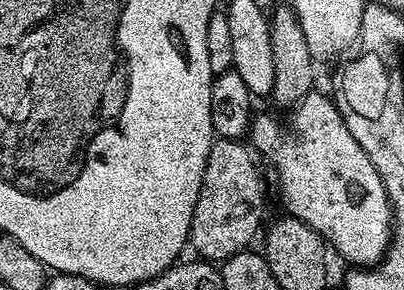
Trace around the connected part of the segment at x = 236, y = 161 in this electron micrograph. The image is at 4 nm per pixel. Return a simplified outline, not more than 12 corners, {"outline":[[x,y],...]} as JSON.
{"outline":[[214,140],[189,233],[223,263],[260,232],[265,199],[252,150]]}

